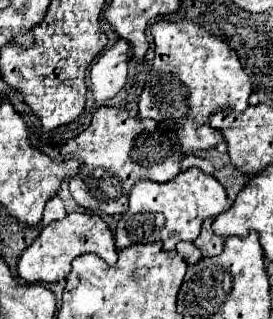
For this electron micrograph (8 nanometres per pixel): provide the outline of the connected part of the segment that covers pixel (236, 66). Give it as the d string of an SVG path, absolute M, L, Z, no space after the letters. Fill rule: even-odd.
M191 20L155 22L151 34L155 40L155 60L139 98L139 118L151 118L173 128L183 152L215 148L223 142L223 136L209 126L209 116L225 108L243 112L249 106L251 82L237 54L227 42L211 36Z

